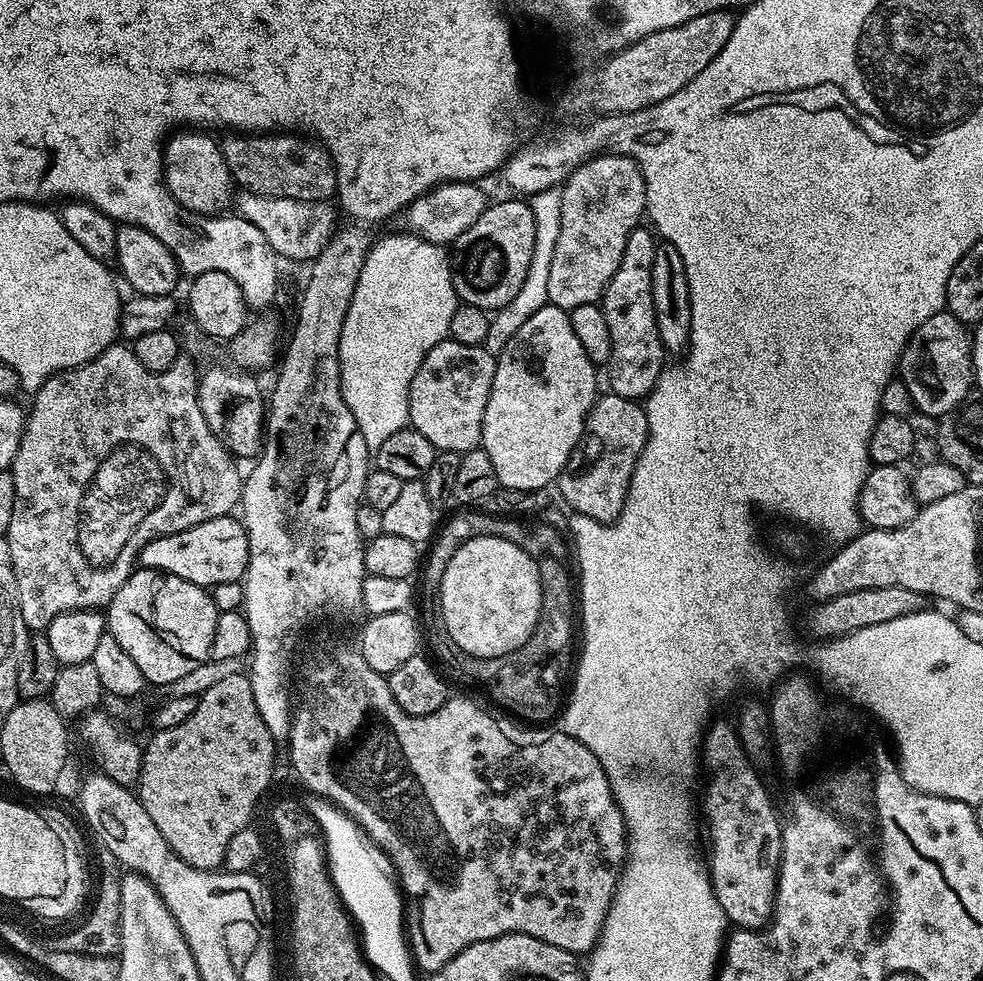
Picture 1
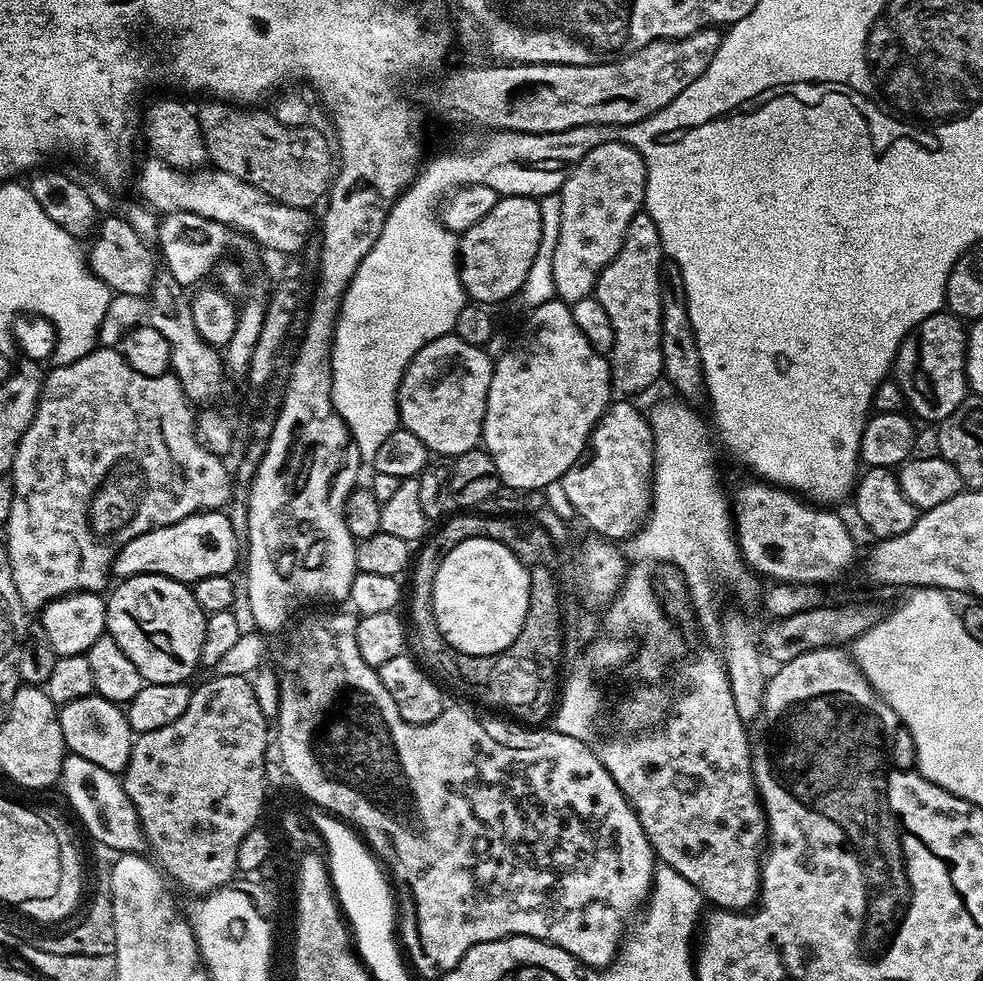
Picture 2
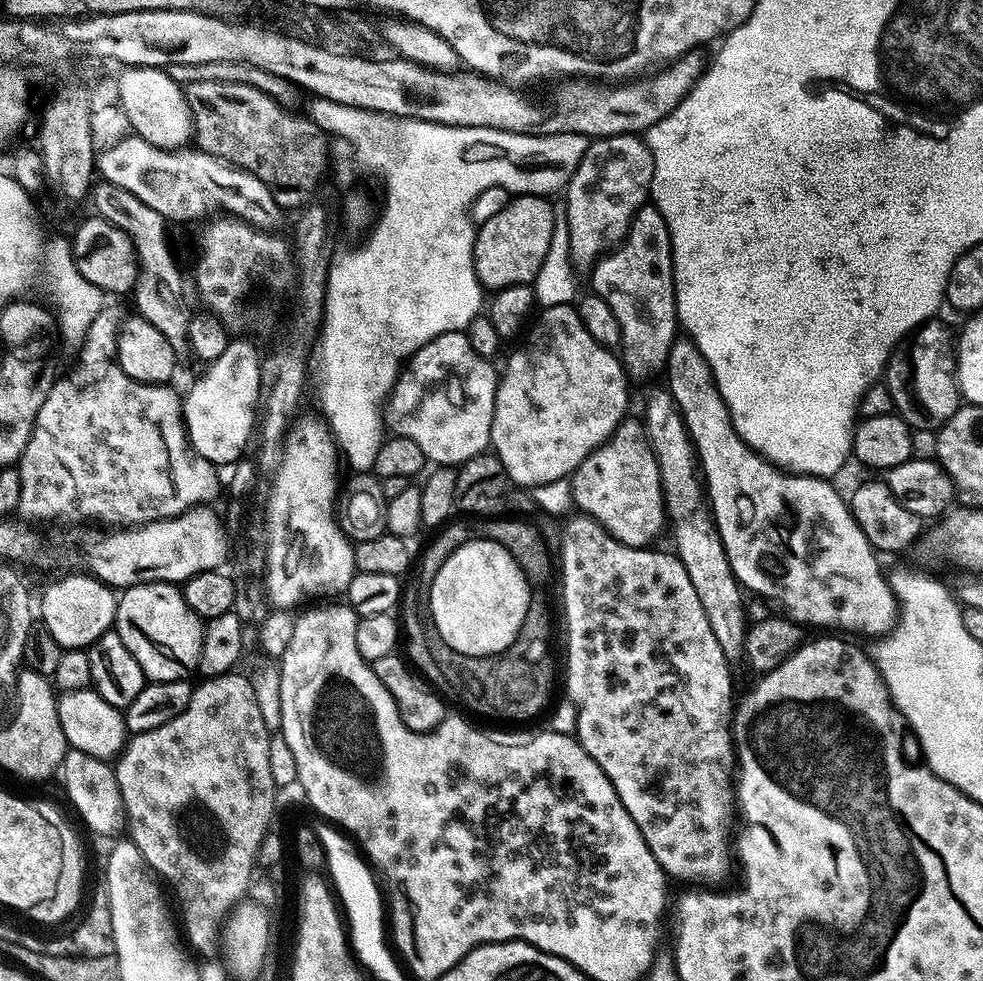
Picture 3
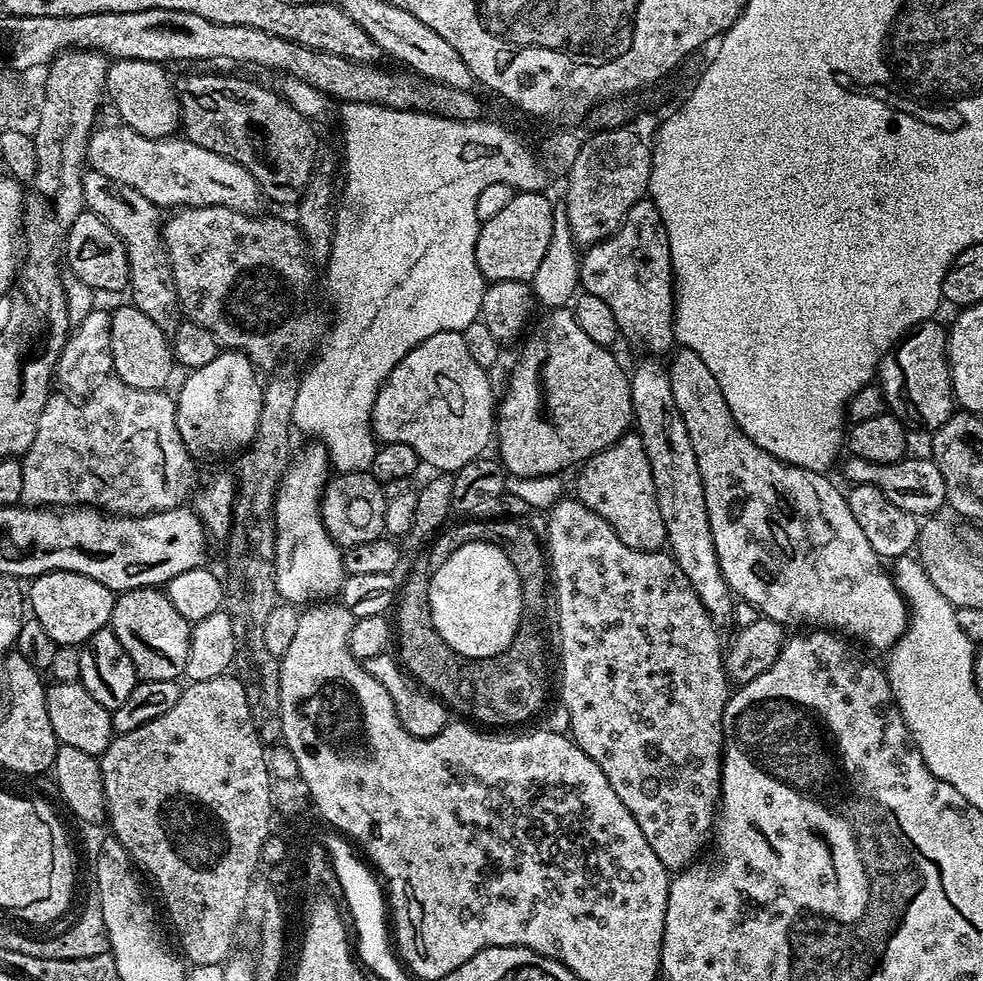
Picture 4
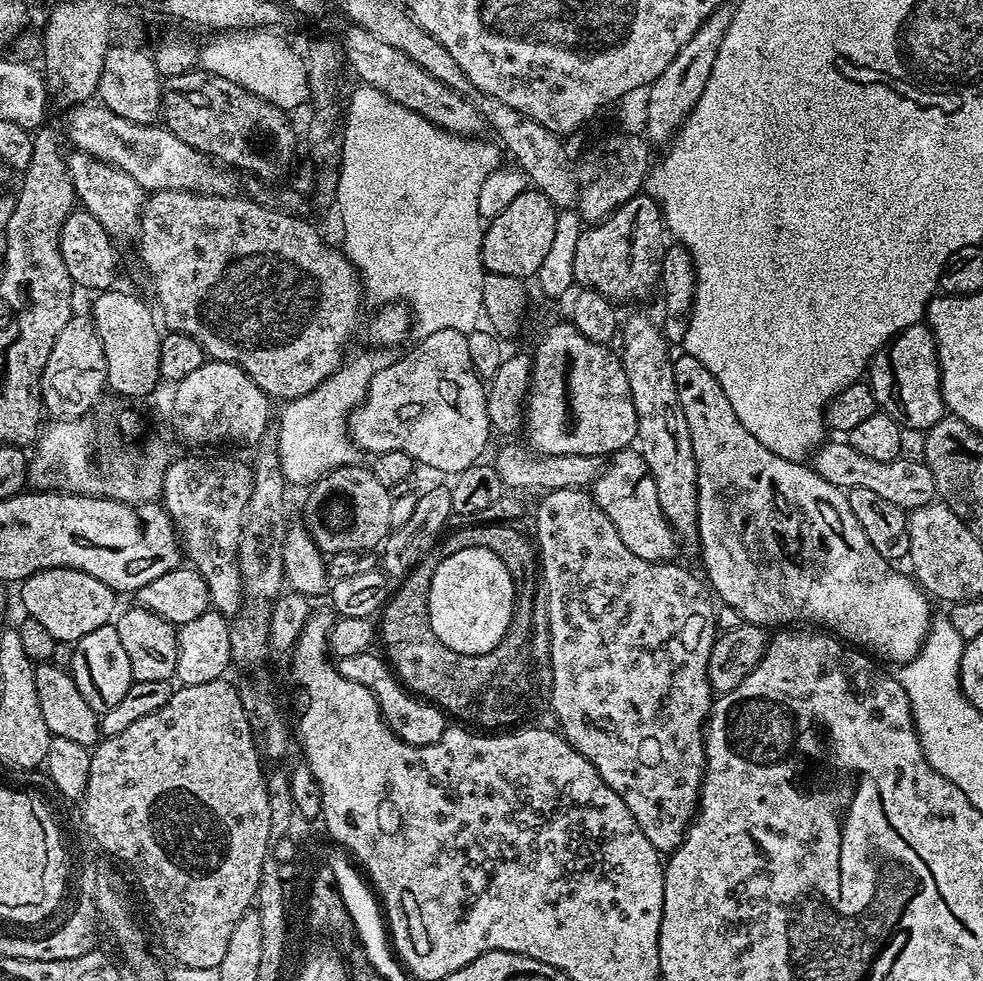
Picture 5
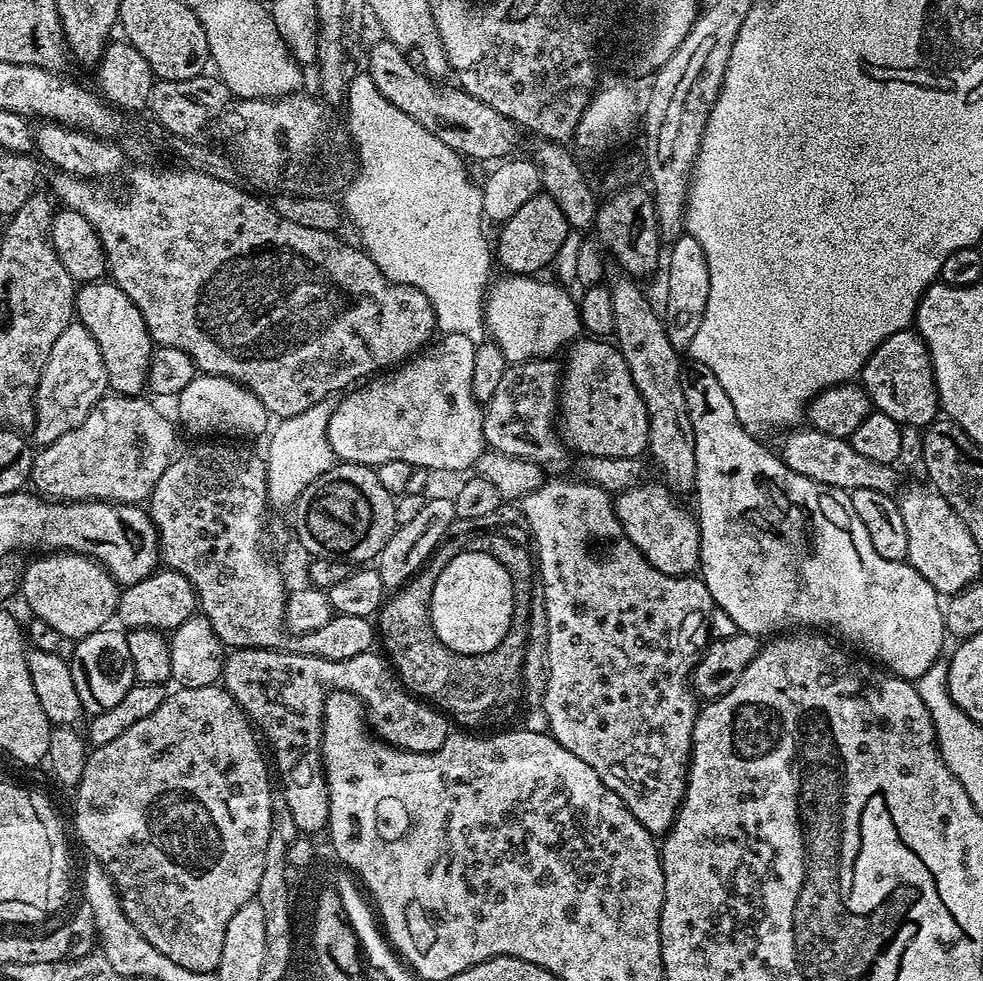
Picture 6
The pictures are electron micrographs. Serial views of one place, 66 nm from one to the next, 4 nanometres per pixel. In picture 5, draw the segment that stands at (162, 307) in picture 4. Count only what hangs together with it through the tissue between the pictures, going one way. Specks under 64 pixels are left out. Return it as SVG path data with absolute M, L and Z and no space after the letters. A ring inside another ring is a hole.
M79 150L67 153L70 182L76 191L79 207L86 209L106 230L106 234L117 241L127 236L135 237L140 230L140 216L144 212L146 189L138 186L130 174L118 170L118 166L102 162L90 154ZM120 239L120 240L119 240Z

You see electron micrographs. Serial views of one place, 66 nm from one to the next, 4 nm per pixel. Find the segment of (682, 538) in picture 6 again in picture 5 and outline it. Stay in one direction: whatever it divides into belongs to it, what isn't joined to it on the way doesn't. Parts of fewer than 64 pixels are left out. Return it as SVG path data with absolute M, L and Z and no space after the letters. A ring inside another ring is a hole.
M635 447L623 448L607 461L606 471L591 485L590 495L596 499L596 504L604 511L606 518L614 522L618 538L626 542L626 550L638 554L638 558L657 562L672 562L677 559L678 537L659 505L655 478Z

